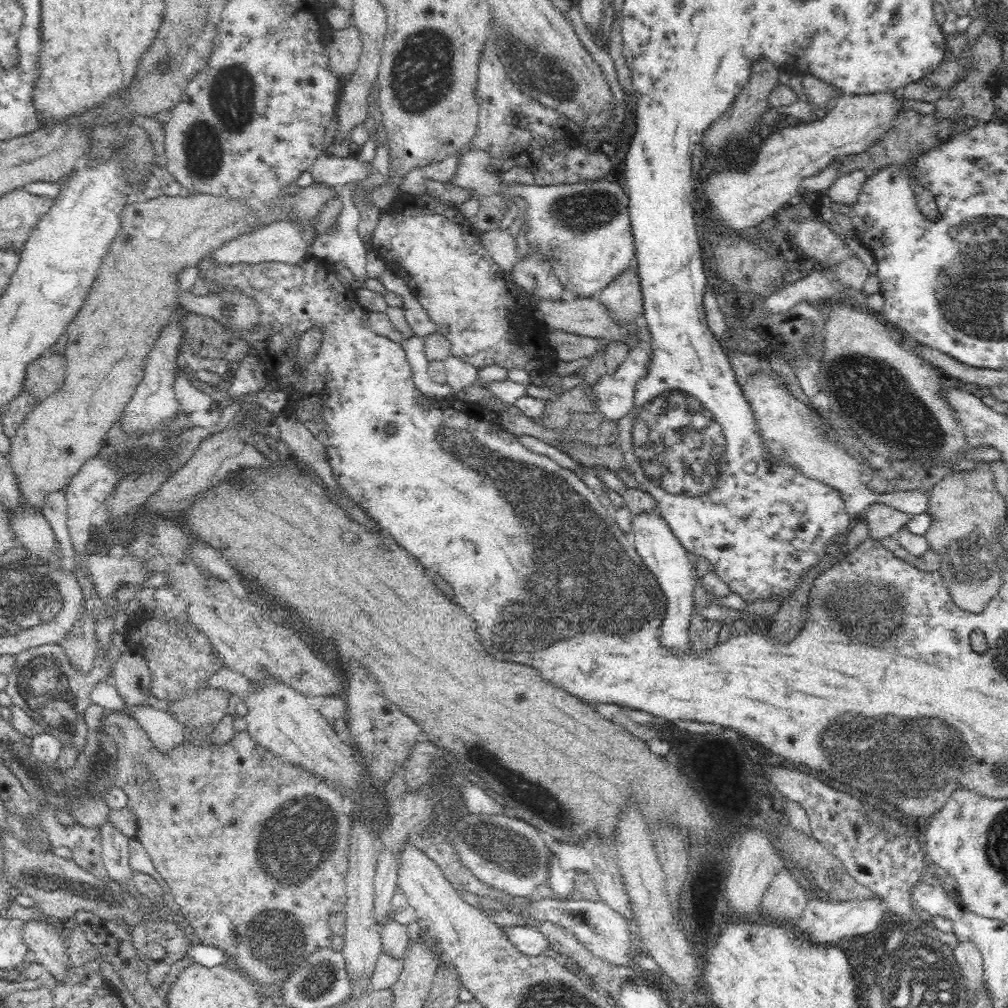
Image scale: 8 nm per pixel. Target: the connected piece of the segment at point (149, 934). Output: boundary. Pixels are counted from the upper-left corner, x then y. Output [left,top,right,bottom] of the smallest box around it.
[130,919,192,988]

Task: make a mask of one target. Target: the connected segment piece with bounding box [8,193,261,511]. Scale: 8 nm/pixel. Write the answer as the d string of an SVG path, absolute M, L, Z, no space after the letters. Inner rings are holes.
M180 194L178 196L160 195L150 200L139 198L134 203L128 202L124 207L123 213L120 214L121 228L116 238L110 245L109 252L104 256L104 260L101 262L98 269L94 284L91 291L88 293L84 304L78 311L78 314L68 323L67 326L67 344L66 346L66 360L68 360L68 370L66 370L66 382L64 386L48 396L46 400L35 404L33 409L27 414L23 420L23 424L16 430L16 435L10 438L11 448L10 455L8 456L9 464L11 465L12 473L16 475L19 482L19 490L21 498L25 502L26 507L32 507L32 509L41 510L44 506L48 495L52 492L63 491L70 486L72 478L76 472L81 471L81 467L86 463L86 458L96 457L96 452L100 450L100 444L106 436L106 432L112 428L112 424L120 418L124 406L128 404L128 400L132 398L136 386L140 384L142 380L142 374L144 374L144 362L147 360L152 346L156 344L161 330L169 323L169 320L174 316L176 312L179 284L176 281L176 274L180 270L184 270L184 267L197 266L202 258L211 254L217 248L220 248L225 242L234 240L236 237L244 234L250 234L250 232L256 232L260 226L259 216L255 212L255 207L249 205L245 200L236 200L235 198L228 198L227 196L216 196L210 194Z

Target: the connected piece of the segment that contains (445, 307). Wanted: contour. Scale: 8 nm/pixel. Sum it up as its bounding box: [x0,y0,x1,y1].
[371,190,556,374]

